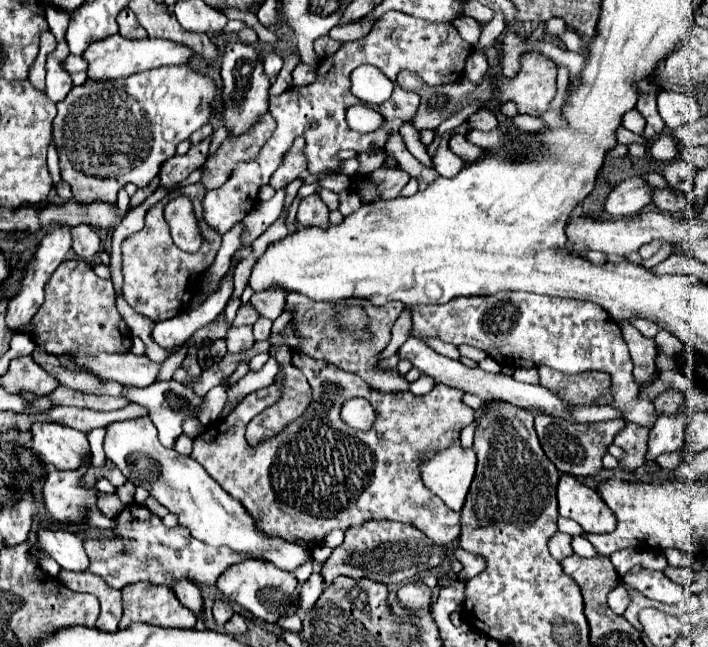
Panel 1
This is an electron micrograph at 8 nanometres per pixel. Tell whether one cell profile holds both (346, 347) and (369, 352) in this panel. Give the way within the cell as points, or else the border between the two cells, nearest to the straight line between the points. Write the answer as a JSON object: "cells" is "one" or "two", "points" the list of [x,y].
{"cells":"one","points":[[355,346]]}

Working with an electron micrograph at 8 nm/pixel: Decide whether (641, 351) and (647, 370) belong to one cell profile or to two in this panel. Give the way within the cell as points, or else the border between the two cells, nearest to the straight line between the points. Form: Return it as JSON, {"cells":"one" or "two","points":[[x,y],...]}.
{"cells":"one","points":[[642,360]]}

